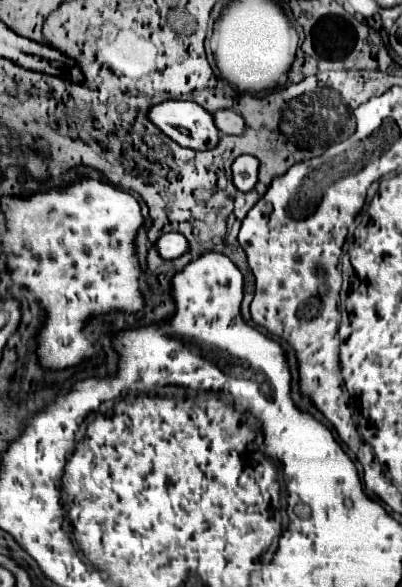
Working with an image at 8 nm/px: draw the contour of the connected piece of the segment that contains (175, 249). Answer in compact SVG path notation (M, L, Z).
M165 233L157 239L155 247L163 259L177 259L187 251L187 239L181 233Z

